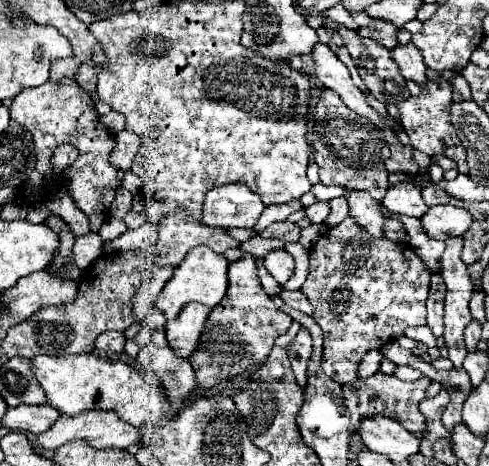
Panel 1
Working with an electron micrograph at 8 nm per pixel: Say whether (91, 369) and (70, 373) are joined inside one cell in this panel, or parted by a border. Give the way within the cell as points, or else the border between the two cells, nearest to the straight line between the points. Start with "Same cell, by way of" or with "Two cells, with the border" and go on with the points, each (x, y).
Same cell, by way of (78, 380)

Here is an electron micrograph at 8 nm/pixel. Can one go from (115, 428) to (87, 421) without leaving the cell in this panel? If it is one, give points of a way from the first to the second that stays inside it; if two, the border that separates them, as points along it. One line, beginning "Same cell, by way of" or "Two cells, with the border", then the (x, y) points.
Same cell, by way of (100, 430)

